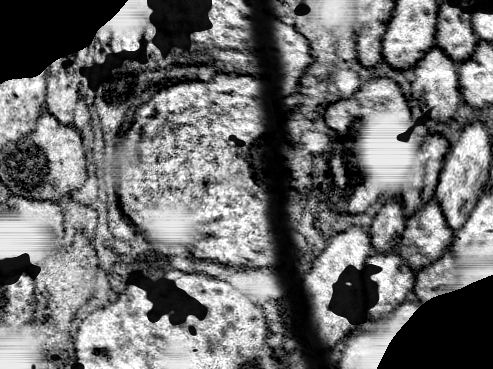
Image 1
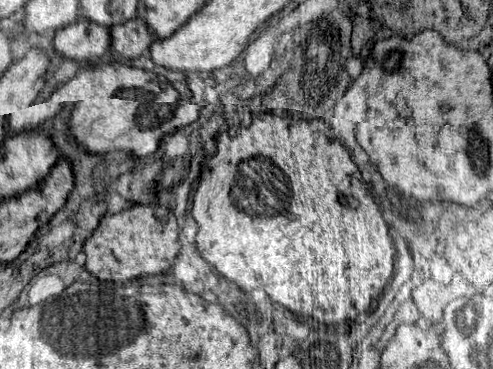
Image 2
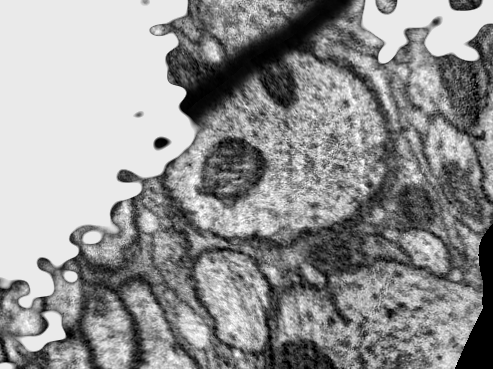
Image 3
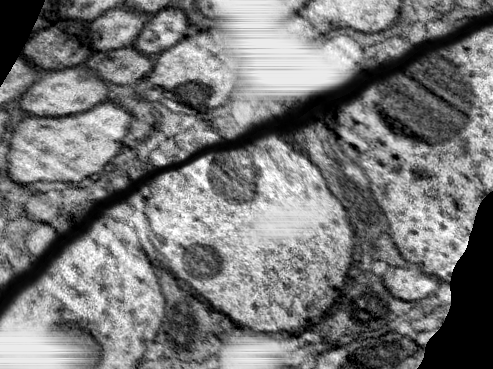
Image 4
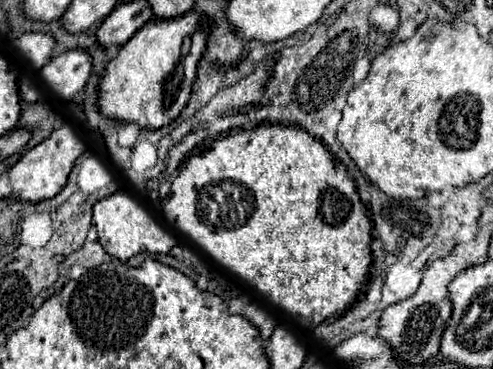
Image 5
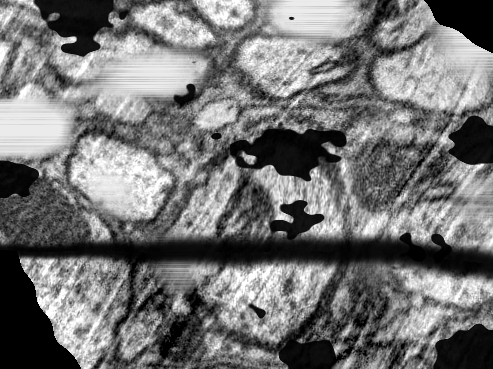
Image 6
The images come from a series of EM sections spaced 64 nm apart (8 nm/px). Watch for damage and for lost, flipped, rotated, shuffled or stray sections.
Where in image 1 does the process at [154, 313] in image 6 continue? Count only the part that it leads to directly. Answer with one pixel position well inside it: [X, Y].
[125, 39]

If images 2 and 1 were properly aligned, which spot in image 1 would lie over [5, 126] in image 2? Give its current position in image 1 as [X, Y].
[438, 60]

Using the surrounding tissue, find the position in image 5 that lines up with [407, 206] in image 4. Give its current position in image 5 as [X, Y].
[205, 325]

